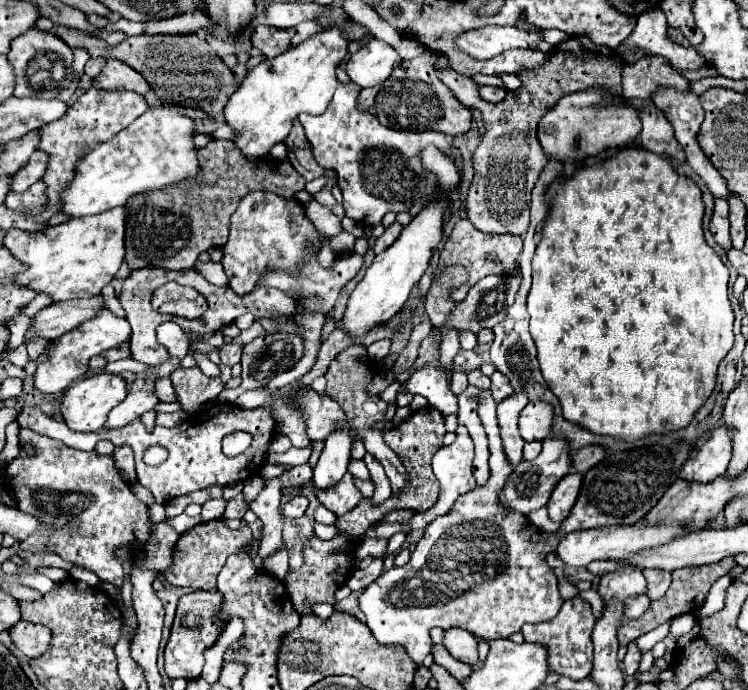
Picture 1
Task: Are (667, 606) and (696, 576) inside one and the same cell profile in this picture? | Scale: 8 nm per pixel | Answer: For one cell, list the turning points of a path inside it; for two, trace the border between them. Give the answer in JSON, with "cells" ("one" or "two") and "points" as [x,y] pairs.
{"cells":"one","points":[[682,594]]}

